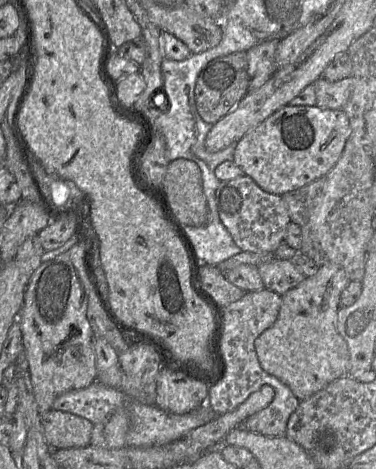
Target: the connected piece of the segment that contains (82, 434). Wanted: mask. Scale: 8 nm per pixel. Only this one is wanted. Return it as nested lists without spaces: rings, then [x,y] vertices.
[[[59,410],[41,414],[41,424],[45,441],[52,450],[88,446],[94,426],[83,417]]]

